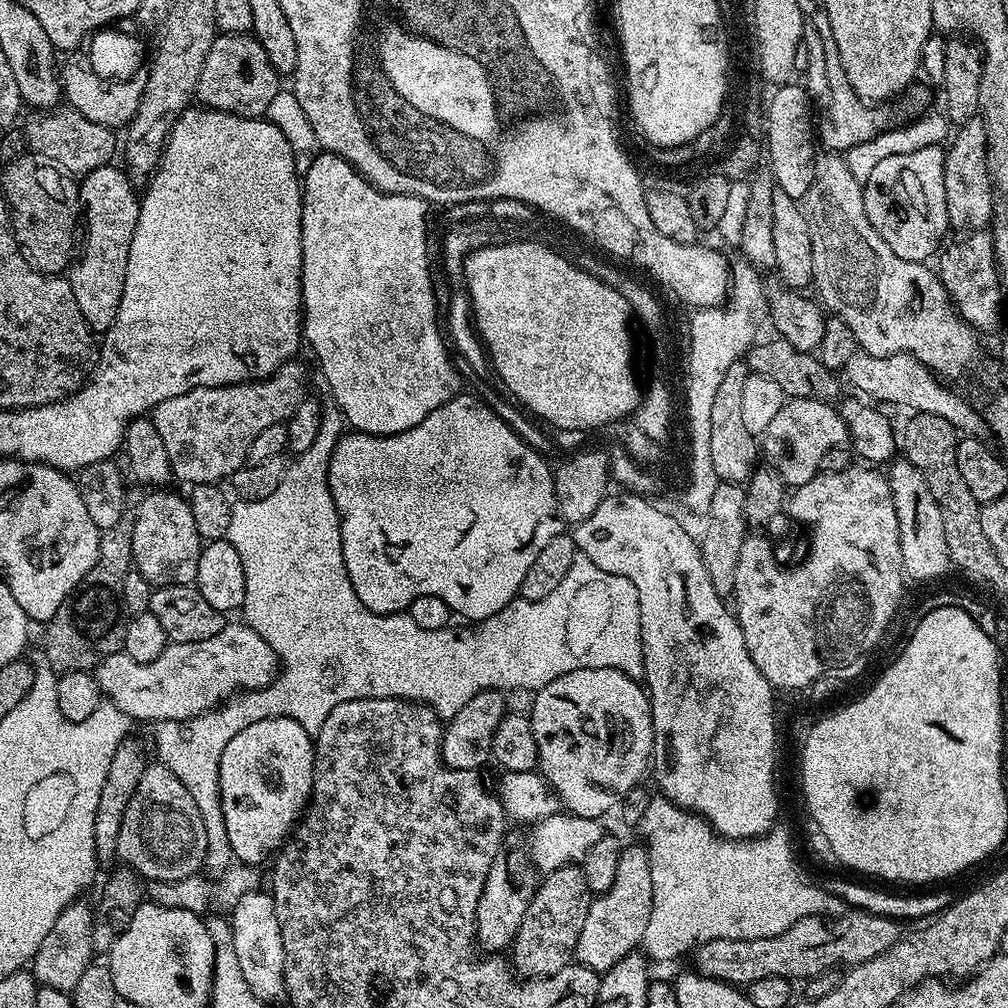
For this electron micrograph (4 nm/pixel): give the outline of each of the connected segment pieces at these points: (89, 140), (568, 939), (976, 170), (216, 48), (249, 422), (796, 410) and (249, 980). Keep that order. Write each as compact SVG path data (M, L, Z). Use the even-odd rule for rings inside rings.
M60 106L55 109L54 114L32 114L32 117L26 120L23 121L22 129L27 147L37 157L55 164L73 177L83 178L117 159L117 133L98 122L90 122L90 118L78 114L73 108Z
M580 866L559 868L547 873L548 880L539 885L530 902L530 910L526 910L526 918L522 918L522 926L518 930L510 949L510 963L515 975L520 978L539 978L558 974L567 964L573 963L578 934L582 934L582 922L586 922L588 908L592 904L594 896L588 891L584 881L584 870Z
M979 118L968 120L965 124L959 125L947 145L944 154L946 210L948 211L948 223L953 229L984 230L992 223L990 180L986 170L987 149L986 126Z
M220 34L210 46L210 54L206 54L206 63L202 65L202 74L198 78L196 94L204 108L213 108L215 112L229 112L235 116L263 117L268 111L274 94L282 91L281 73L270 66L270 58L266 58L266 50L251 34Z
M289 362L284 364L274 375L269 376L266 380L253 380L242 384L227 384L221 388L191 388L189 392L183 392L177 396L165 395L161 399L158 407L152 409L150 419L154 422L154 426L158 430L162 443L166 445L166 454L170 454L170 466L172 467L173 477L178 481L185 480L188 486L193 484L220 484L227 481L239 468L245 465L246 450L250 450L250 442L254 442L254 438L258 438L258 434L262 430L266 430L266 426L274 426L275 424L284 424L289 421L294 414L294 410L298 410L298 406L306 398L304 392L308 388L308 376L304 373L304 368L297 362Z
M788 398L782 410L778 410L778 415L770 421L770 426L766 426L764 435L759 437L758 448L763 463L775 473L777 479L785 486L797 489L818 475L822 458L829 450L845 447L848 443L846 422L831 403Z
M255 890L238 898L230 908L230 923L234 938L234 954L242 965L242 974L250 990L259 1000L271 1002L285 995L284 990L284 951L282 934L278 926L278 914L274 914L274 902L267 891Z

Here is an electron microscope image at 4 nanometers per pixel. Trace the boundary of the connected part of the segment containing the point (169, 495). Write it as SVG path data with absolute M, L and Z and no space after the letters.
M149 491L142 506L138 506L138 518L134 522L132 563L135 571L157 588L164 588L168 584L192 584L198 574L202 547L198 526L194 526L194 514L187 499L168 491Z

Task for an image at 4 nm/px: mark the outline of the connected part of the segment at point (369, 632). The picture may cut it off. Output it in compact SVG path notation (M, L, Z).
M335 402L325 403L320 410L318 438L314 438L314 443L303 454L295 457L285 467L282 482L278 482L278 490L274 490L274 494L270 494L261 500L240 500L233 503L232 506L230 530L226 539L234 546L234 550L238 550L238 558L242 558L242 571L246 574L246 598L244 599L242 609L242 615L244 615L242 616L242 620L243 623L248 624L254 631L257 631L269 644L270 649L274 650L280 667L276 673L275 680L264 688L241 691L235 698L229 699L219 710L212 710L207 714L194 716L188 720L162 720L155 725L156 752L160 755L157 756L159 763L167 766L180 779L182 786L186 786L186 790L190 790L190 798L194 798L194 802L202 814L202 822L206 826L206 838L208 839L208 859L206 864L209 869L212 867L217 868L217 870L223 870L231 865L234 860L232 847L226 838L226 826L224 825L222 806L220 805L220 763L222 762L222 750L226 750L226 742L230 742L230 738L234 738L234 734L238 734L238 730L242 730L254 722L265 720L271 716L288 716L294 722L298 722L298 726L302 726L302 730L306 730L310 734L315 734L322 730L322 722L326 722L326 714L330 714L330 710L334 710L334 706L338 706L342 702L357 700L358 698L410 700L417 704L423 704L425 708L432 709L440 717L441 721L447 722L452 719L454 714L458 714L458 710L462 710L462 706L466 706L466 702L470 702L470 698L474 698L479 692L509 690L508 688L529 688L529 690L535 690L546 686L550 682L554 682L554 678L562 678L562 674L570 674L570 670L613 668L614 670L622 670L625 674L633 678L640 678L644 675L644 647L642 646L642 634L640 633L638 590L634 590L631 580L618 574L610 574L606 570L594 566L594 562L584 554L577 555L574 566L570 566L566 578L562 578L562 582L551 594L546 594L546 598L542 598L541 600L522 600L517 598L507 604L498 614L479 621L475 626L464 626L468 628L460 628L457 632L452 632L453 629L451 627L444 628L440 632L422 630L422 626L415 624L404 612L392 612L388 616L380 616L378 613L369 610L366 606L362 606L358 594L354 594L354 586L350 582L348 571L346 570L346 562L342 554L340 515L338 514L336 503L332 497L332 491L328 485L330 458L334 454L337 442L340 441L341 436L345 435L345 432L346 421L342 413L340 413L340 407Z

